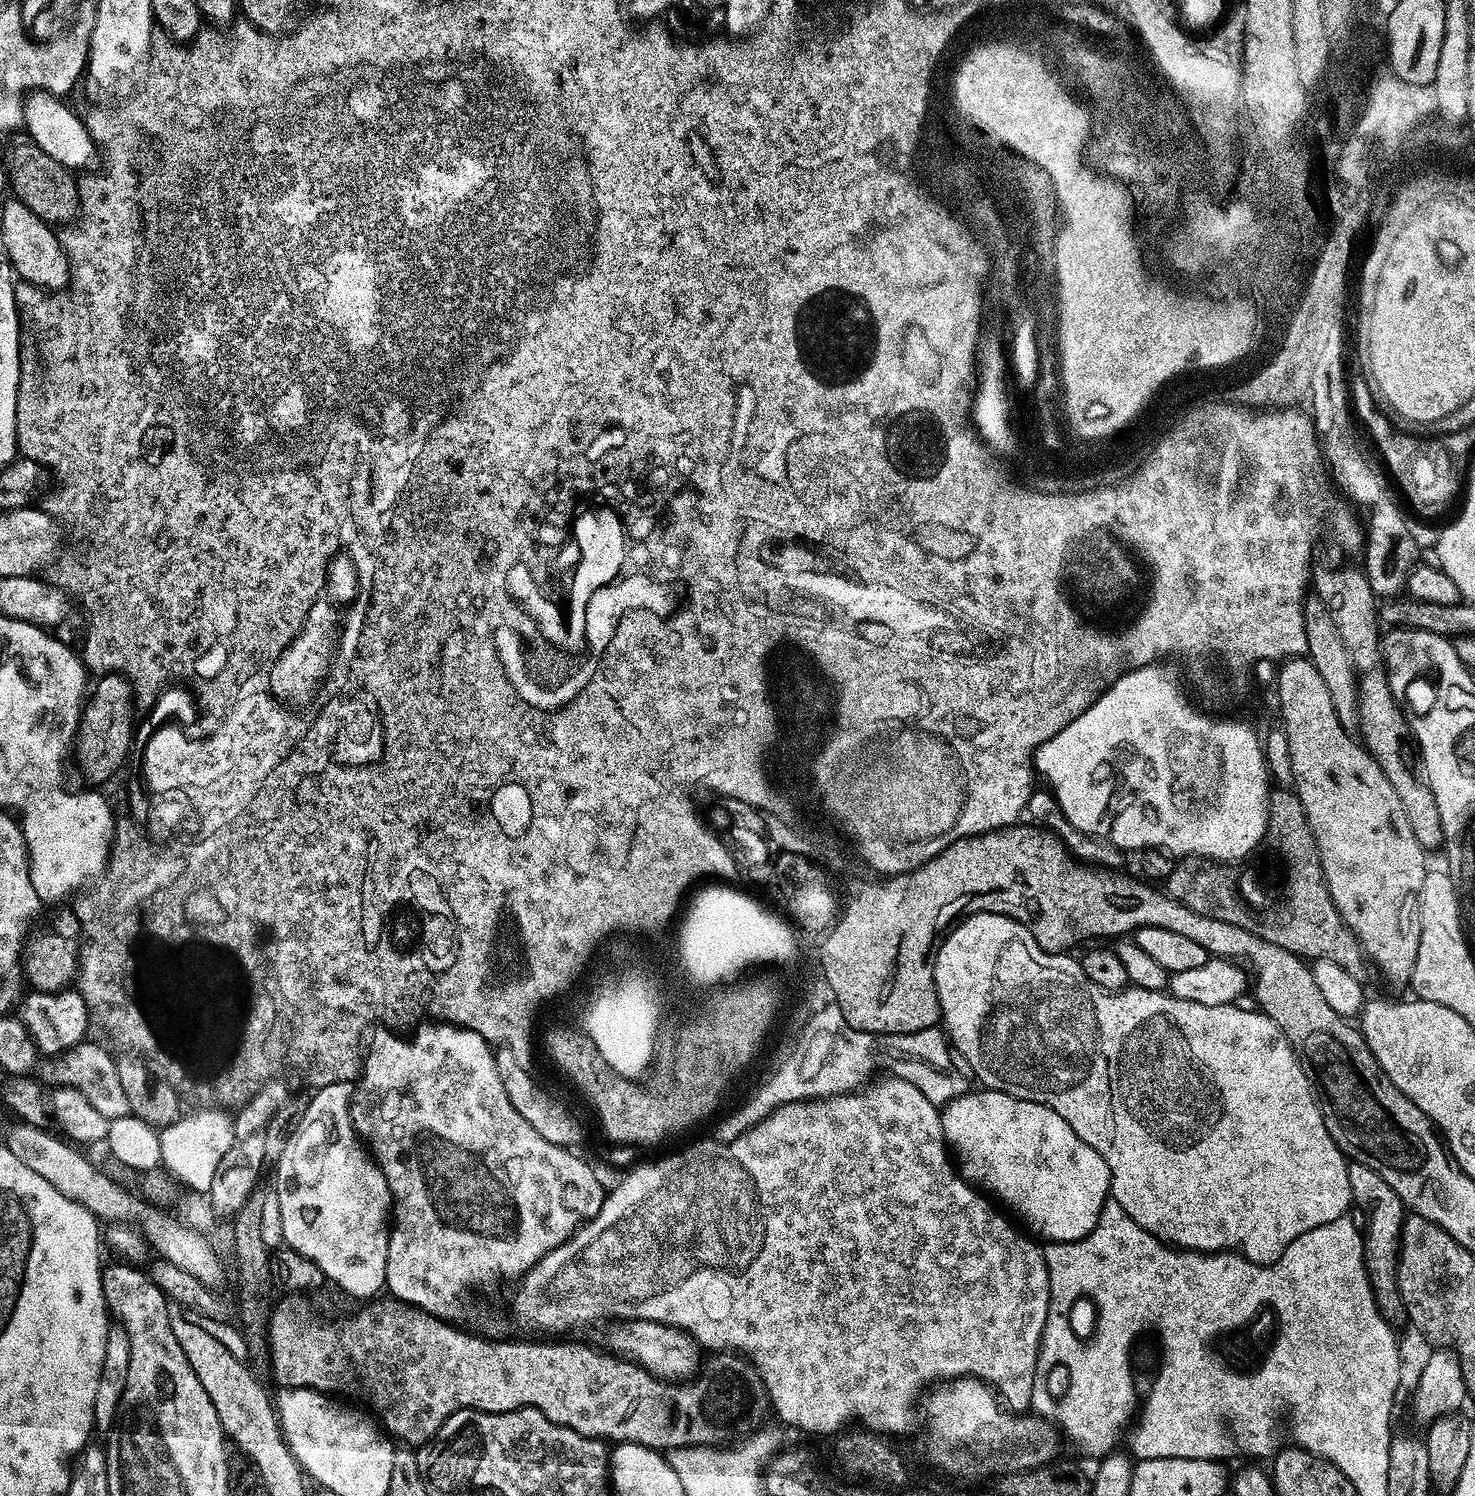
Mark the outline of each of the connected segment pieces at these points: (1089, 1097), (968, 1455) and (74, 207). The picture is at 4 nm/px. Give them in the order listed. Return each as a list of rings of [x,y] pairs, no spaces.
[[[974,915],[968,919],[961,921],[959,927],[948,936],[946,943],[939,947],[936,954],[936,989],[940,998],[940,1011],[942,1013],[942,1024],[946,1029],[946,1035],[950,1041],[951,1047],[957,1052],[966,1063],[972,1067],[972,1072],[981,1080],[983,1087],[990,1092],[1005,1092],[1019,1100],[1026,1102],[1034,1102],[1035,1104],[1045,1104],[1050,1110],[1054,1110],[1054,1114],[1061,1116],[1067,1124],[1074,1130],[1074,1134],[1078,1134],[1078,1138],[1082,1138],[1082,1142],[1086,1142],[1086,1146],[1090,1146],[1094,1150],[1098,1150],[1098,1154],[1106,1162],[1106,1166],[1110,1166],[1110,1174],[1112,1175],[1111,1199],[1116,1200],[1117,1204],[1122,1206],[1122,1210],[1126,1212],[1142,1228],[1148,1231],[1150,1235],[1156,1236],[1164,1245],[1169,1245],[1173,1249],[1183,1250],[1186,1252],[1197,1253],[1231,1253],[1238,1250],[1241,1256],[1249,1260],[1250,1263],[1258,1265],[1274,1265],[1282,1258],[1282,1254],[1295,1242],[1298,1238],[1302,1238],[1302,1234],[1310,1234],[1314,1230],[1318,1230],[1327,1224],[1333,1224],[1339,1220],[1345,1219],[1349,1215],[1348,1208],[1353,1207],[1352,1191],[1350,1190],[1350,1174],[1348,1173],[1349,1161],[1343,1152],[1334,1142],[1334,1138],[1330,1138],[1330,1130],[1326,1130],[1326,1122],[1322,1118],[1322,1110],[1320,1102],[1316,1099],[1316,1092],[1312,1088],[1311,1082],[1306,1078],[1306,1074],[1302,1070],[1302,1066],[1298,1062],[1298,1058],[1294,1054],[1294,1050],[1290,1046],[1290,1042],[1286,1038],[1286,1034],[1282,1034],[1282,1030],[1274,1023],[1269,1016],[1264,1015],[1259,1010],[1247,1012],[1243,1006],[1230,1004],[1226,1006],[1204,1006],[1198,1002],[1182,1001],[1176,996],[1165,994],[1164,992],[1151,992],[1150,990],[1140,989],[1130,986],[1128,970],[1119,958],[1117,951],[1110,952],[1094,952],[1084,962],[1083,966],[1076,960],[1072,959],[1068,954],[1048,953],[1040,948],[1037,938],[1027,927],[1018,923],[1018,921],[1002,915]]]
[[[980,1380],[945,1382],[939,1385],[927,1400],[928,1460],[938,1471],[958,1480],[984,1480],[987,1476],[999,1478],[1015,1472],[1046,1468],[1060,1452],[1061,1433],[1047,1419],[1041,1419],[1035,1414],[1013,1415],[1011,1411],[1006,1410],[997,1393]]]
[[[24,140],[11,150],[6,170],[13,197],[48,225],[66,226],[79,217],[80,188],[77,177],[32,141]]]

